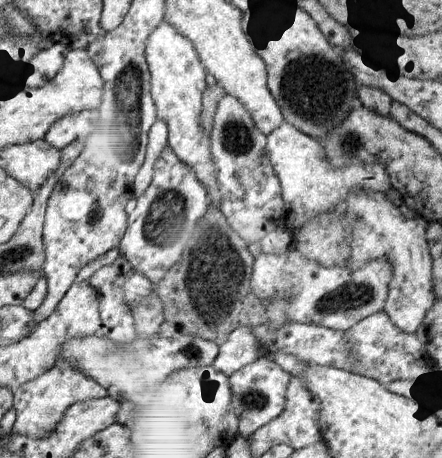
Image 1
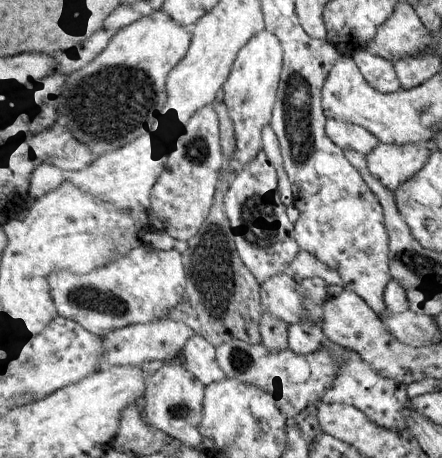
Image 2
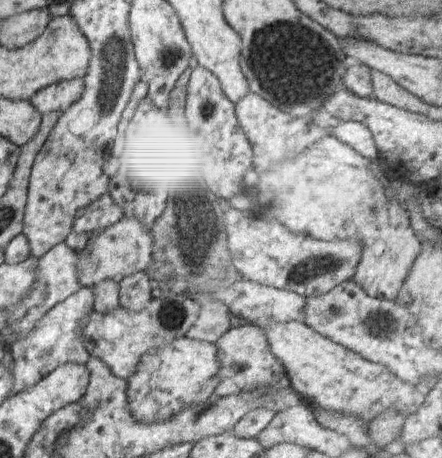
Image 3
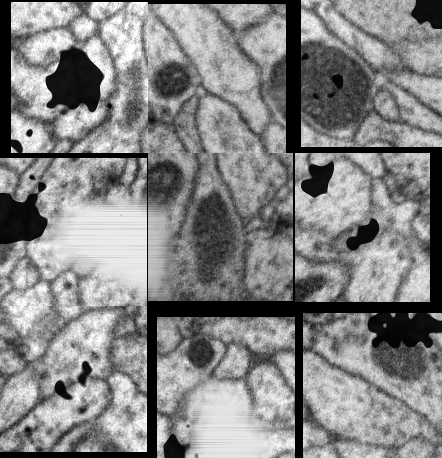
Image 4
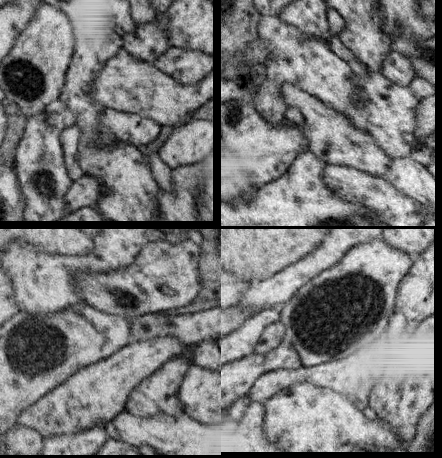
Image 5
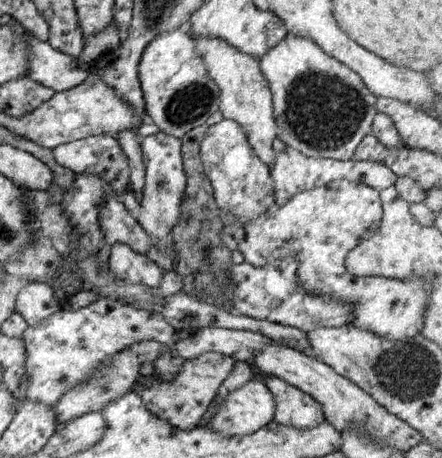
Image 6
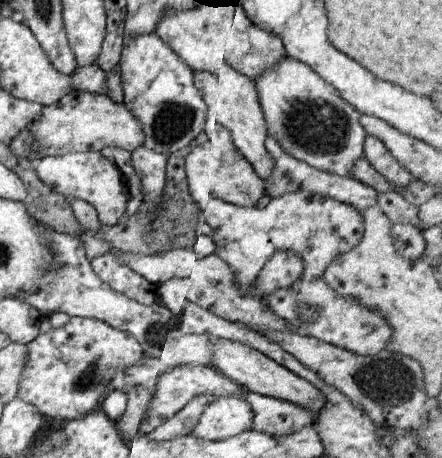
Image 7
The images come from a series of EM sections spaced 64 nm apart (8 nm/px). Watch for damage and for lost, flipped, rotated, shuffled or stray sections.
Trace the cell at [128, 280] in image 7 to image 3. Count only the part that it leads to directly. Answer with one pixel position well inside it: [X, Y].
[103, 212]

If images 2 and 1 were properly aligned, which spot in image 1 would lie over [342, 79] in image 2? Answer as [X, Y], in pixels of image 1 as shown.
[81, 71]

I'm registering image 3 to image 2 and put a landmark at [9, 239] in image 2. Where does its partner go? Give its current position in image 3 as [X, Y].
[402, 200]

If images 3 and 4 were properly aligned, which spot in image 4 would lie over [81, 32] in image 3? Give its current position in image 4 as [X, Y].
[104, 50]

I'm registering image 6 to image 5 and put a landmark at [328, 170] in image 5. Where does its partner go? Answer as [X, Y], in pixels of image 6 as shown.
[108, 418]

